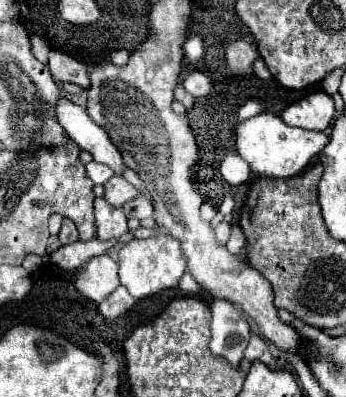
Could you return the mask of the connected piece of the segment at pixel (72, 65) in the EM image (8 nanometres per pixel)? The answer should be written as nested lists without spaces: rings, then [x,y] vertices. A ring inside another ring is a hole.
[[[50,51],[50,59],[48,59],[48,67],[52,77],[58,83],[76,83],[82,87],[90,87],[90,79],[88,79],[88,71],[86,67],[76,61],[74,57],[66,55],[66,53],[58,53],[58,51]]]

